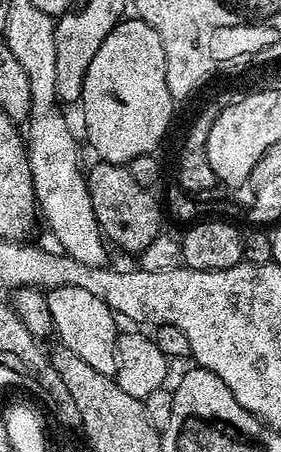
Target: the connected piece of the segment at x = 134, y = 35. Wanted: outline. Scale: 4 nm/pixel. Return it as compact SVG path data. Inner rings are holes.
M124 18L101 42L83 83L83 124L87 127L87 140L100 161L108 164L126 165L138 156L150 156L163 140L171 124L173 101L165 82L165 46L157 38L157 30L138 18Z

